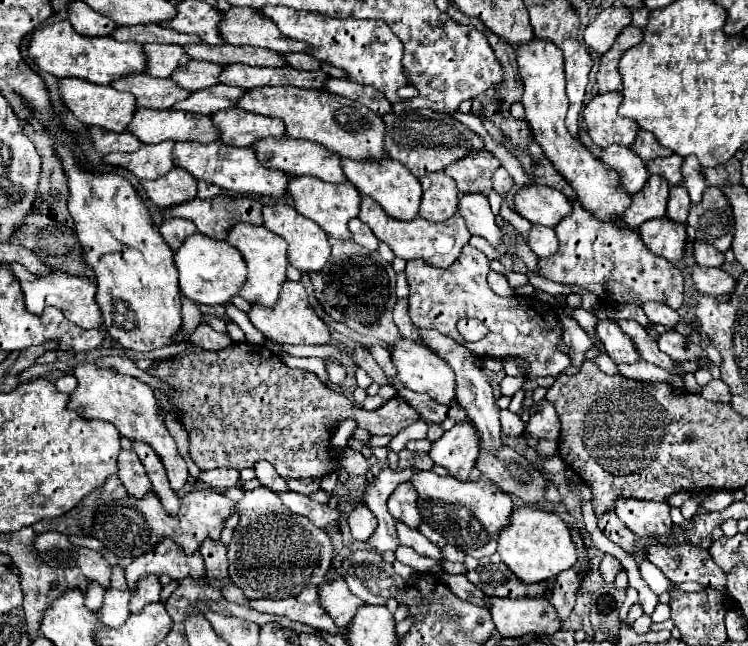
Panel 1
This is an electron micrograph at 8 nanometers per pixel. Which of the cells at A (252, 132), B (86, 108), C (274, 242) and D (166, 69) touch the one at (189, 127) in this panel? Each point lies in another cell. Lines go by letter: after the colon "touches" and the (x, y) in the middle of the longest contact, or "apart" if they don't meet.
A: touches (216, 126)
B: touches (131, 118)
C: apart
D: apart

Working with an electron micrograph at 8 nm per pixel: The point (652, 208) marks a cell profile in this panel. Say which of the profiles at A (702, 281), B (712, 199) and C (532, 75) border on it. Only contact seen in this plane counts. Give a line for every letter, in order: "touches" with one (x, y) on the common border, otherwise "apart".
A: apart
B: apart
C: touches (624, 213)

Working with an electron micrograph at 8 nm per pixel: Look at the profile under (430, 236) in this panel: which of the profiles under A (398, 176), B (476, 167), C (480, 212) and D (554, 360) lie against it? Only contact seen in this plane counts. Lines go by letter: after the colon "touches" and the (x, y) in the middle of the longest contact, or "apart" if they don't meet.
A: touches (387, 213)
B: apart
C: touches (465, 222)
D: touches (439, 268)

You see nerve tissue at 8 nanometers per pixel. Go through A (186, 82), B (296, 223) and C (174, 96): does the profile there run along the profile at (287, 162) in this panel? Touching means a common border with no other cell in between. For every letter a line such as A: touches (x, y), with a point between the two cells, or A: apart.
A: apart
B: apart
C: apart

